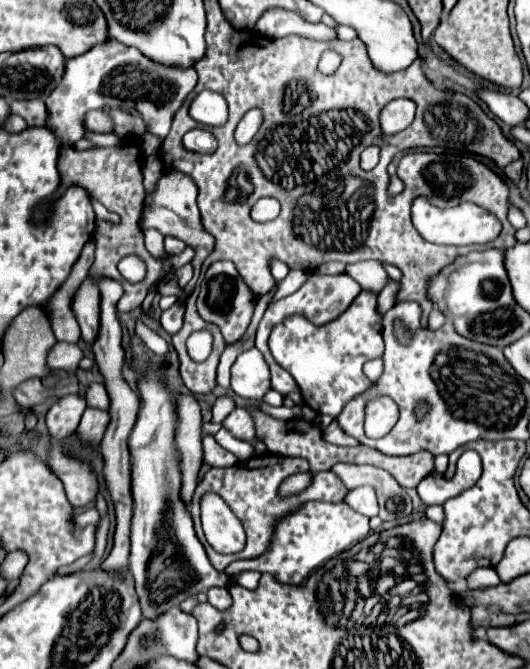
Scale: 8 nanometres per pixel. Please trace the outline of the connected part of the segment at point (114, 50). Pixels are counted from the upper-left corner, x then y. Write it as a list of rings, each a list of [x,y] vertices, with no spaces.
[[[116,40],[98,44],[82,56],[66,60],[62,82],[46,98],[48,110],[47,126],[51,128],[62,144],[71,143],[84,137],[83,118],[94,106],[122,106],[126,98],[118,96],[152,96],[152,134],[166,138],[170,132],[172,116],[182,106],[184,98],[192,92],[198,82],[194,68],[178,72],[178,68],[158,68],[158,64],[146,60],[136,48],[126,48]]]

